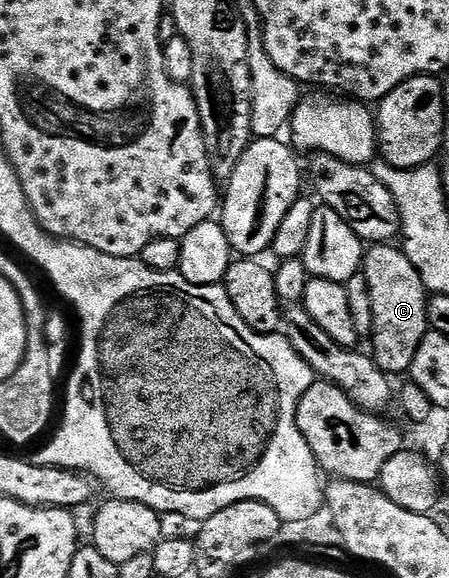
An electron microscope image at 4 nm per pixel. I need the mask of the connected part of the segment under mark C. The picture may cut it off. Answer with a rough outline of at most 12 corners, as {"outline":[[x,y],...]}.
{"outline":[[369,246],[362,268],[384,374],[409,372],[429,332],[430,293],[399,246]]}

